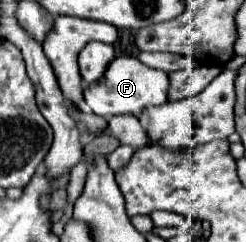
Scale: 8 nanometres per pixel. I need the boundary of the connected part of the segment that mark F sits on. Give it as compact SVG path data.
M115 57L111 67L107 67L107 75L99 83L93 83L85 89L85 103L87 107L101 117L113 117L123 113L133 113L141 117L145 107L159 105L167 101L169 77L165 71L147 67L137 57Z

